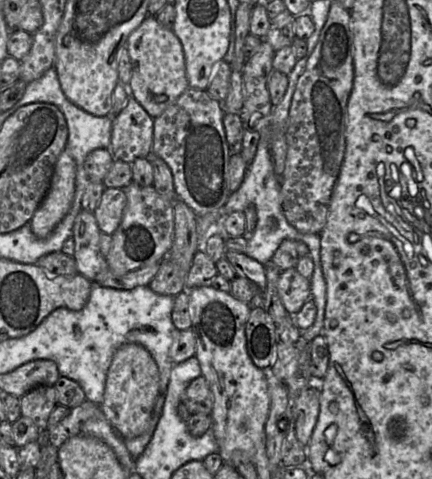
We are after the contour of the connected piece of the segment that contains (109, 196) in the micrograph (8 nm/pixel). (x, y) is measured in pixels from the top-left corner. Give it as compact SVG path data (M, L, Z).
M105 188L101 200L94 212L102 233L112 235L121 223L127 203L125 192L119 188Z

